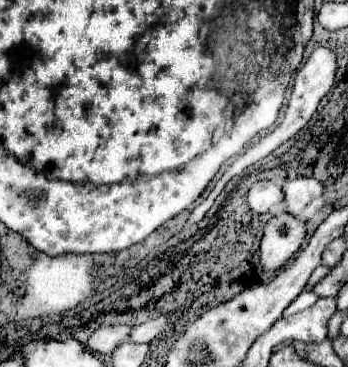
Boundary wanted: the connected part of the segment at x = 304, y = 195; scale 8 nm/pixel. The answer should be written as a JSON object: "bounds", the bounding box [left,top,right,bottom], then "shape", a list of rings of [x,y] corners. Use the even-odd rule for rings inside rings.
{"bounds":[281,177,323,215],"shape":[[[299,177],[299,179],[287,181],[285,185],[281,185],[281,191],[285,193],[285,201],[283,201],[285,211],[289,215],[299,215],[309,201],[321,195],[323,187],[313,177]]]}

